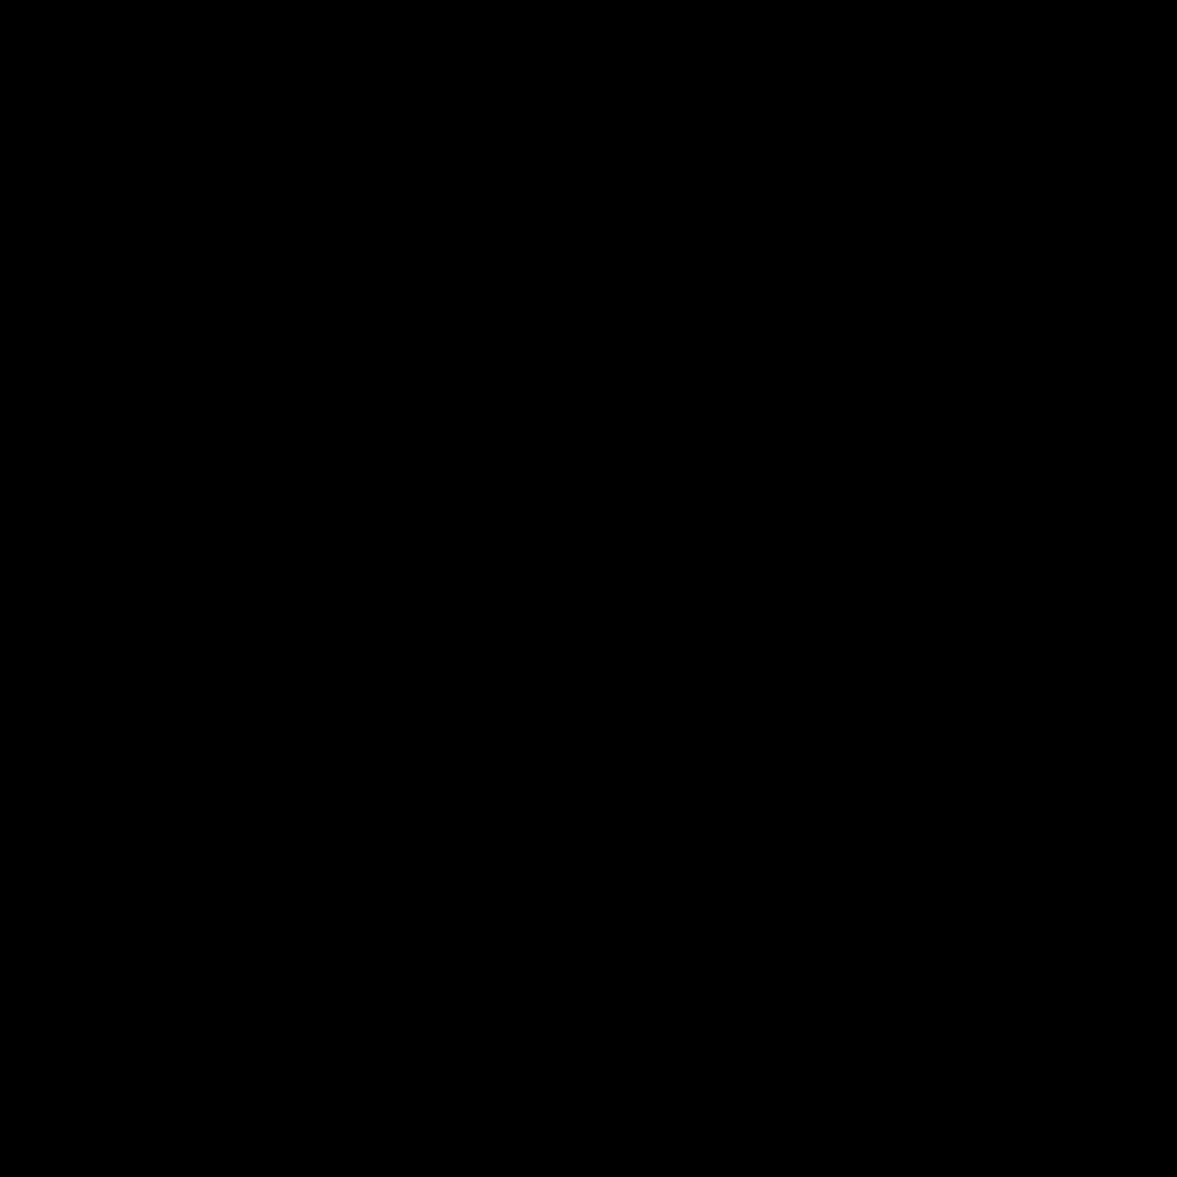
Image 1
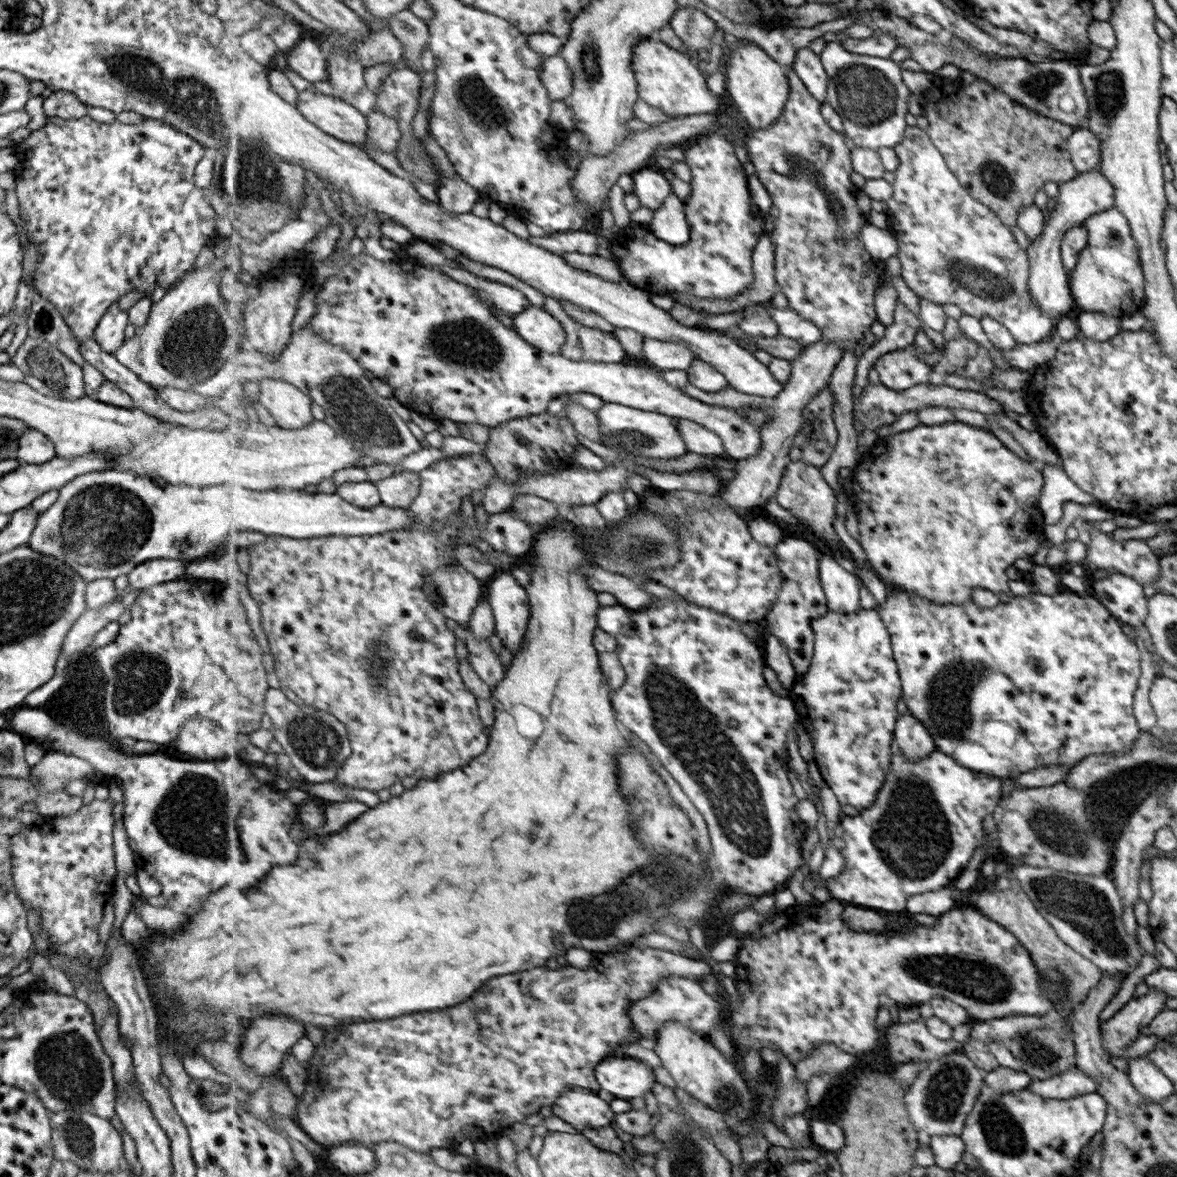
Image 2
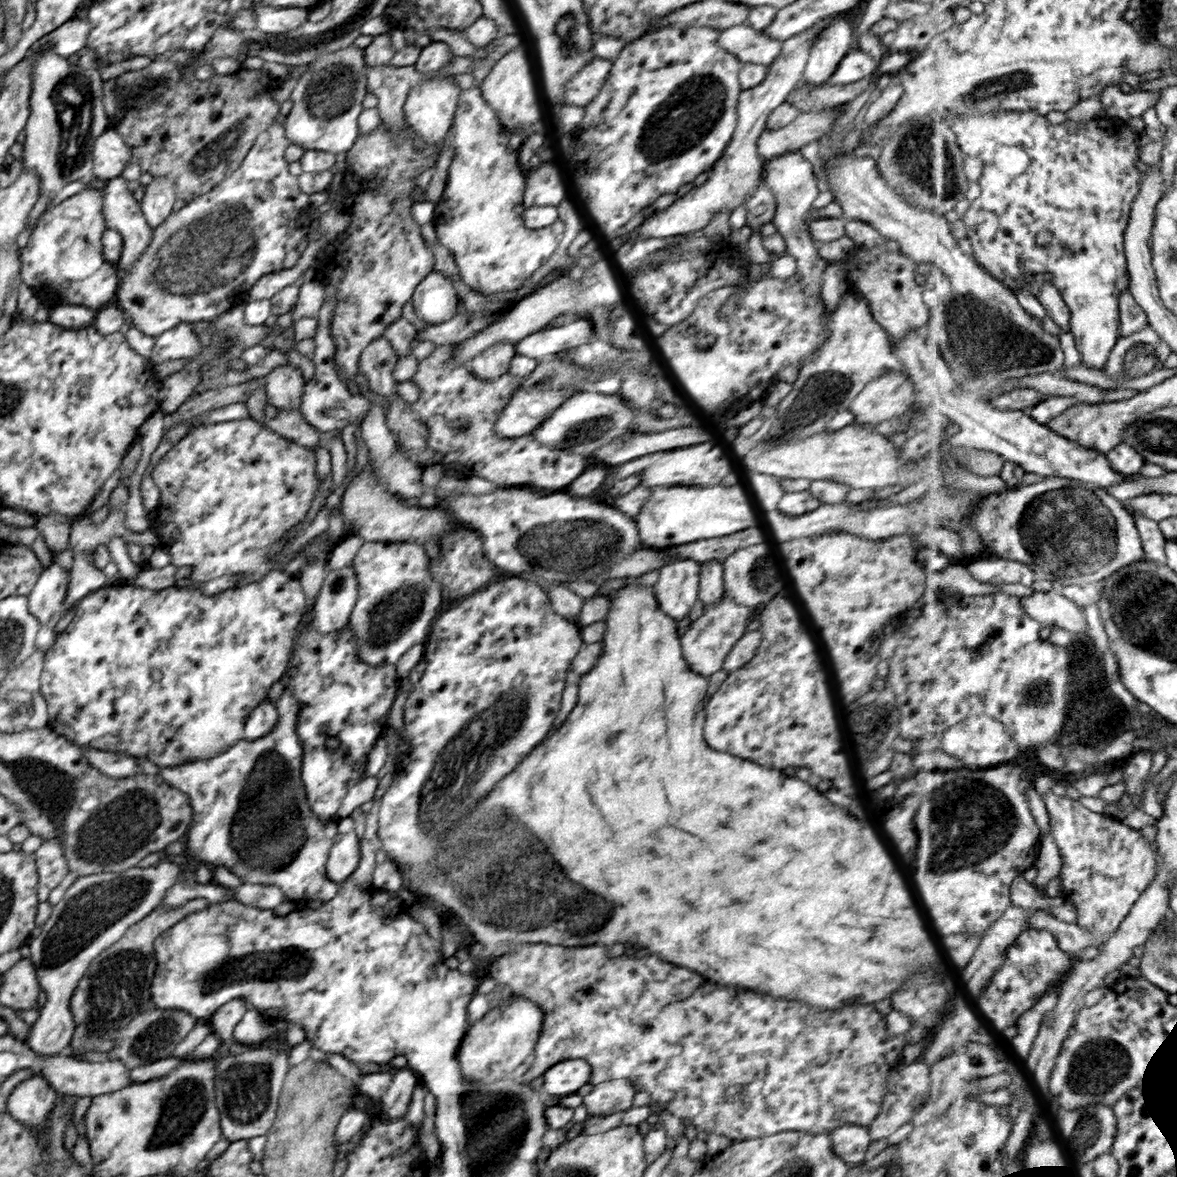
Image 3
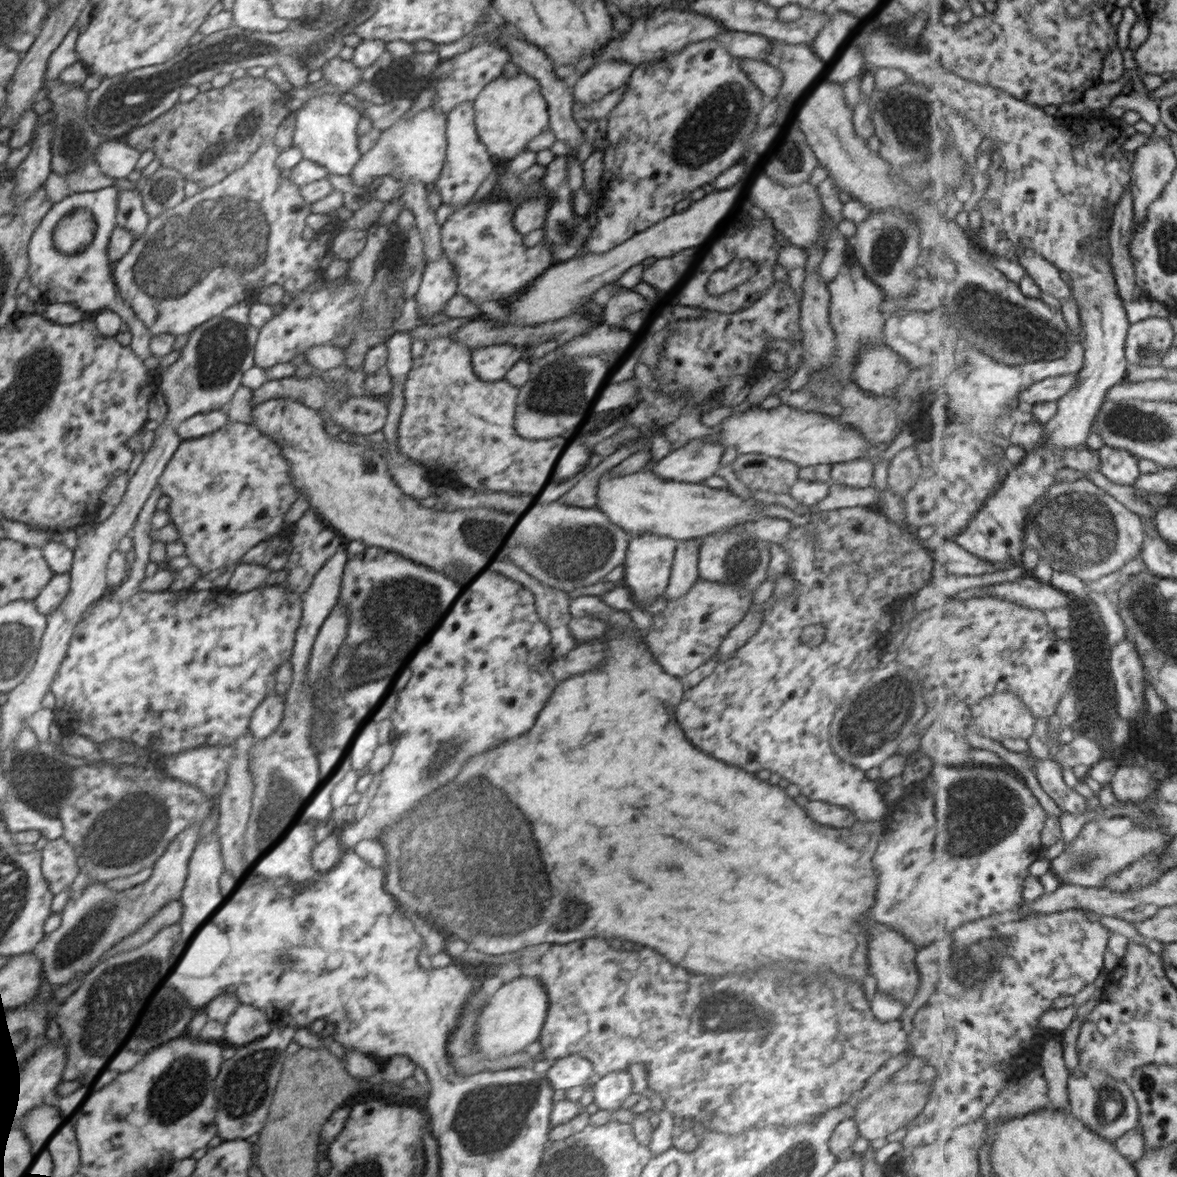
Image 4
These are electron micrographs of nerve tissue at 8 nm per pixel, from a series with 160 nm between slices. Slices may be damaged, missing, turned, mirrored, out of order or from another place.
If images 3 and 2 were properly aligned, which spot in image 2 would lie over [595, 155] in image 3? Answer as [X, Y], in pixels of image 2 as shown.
[562, 146]

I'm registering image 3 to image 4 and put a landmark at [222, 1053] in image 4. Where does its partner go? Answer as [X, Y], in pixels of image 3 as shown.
[230, 1057]

